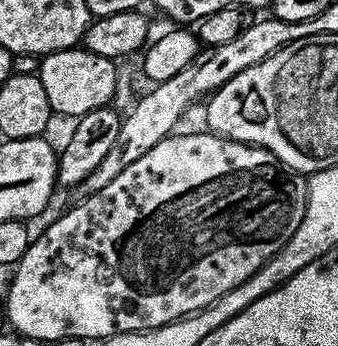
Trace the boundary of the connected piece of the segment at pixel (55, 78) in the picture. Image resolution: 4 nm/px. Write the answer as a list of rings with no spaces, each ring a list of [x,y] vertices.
[[[79,46],[41,57],[36,75],[48,93],[51,113],[77,118],[97,108],[105,108],[113,101],[118,67],[115,61]]]

